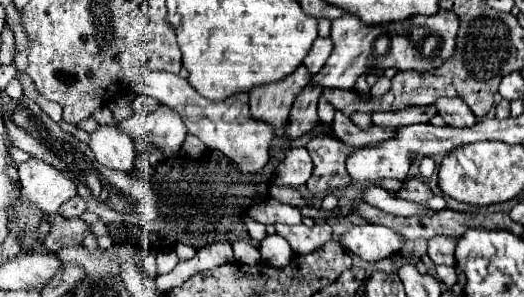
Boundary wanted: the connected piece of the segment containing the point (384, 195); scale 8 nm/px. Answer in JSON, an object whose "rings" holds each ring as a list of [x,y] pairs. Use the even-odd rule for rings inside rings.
{"rings":[[[370,187],[364,191],[364,201],[382,209],[382,211],[388,211],[388,213],[396,213],[396,215],[416,215],[416,213],[434,213],[418,203],[412,203],[412,201],[404,201],[404,199],[396,199],[392,193],[380,189],[380,187]]]}

